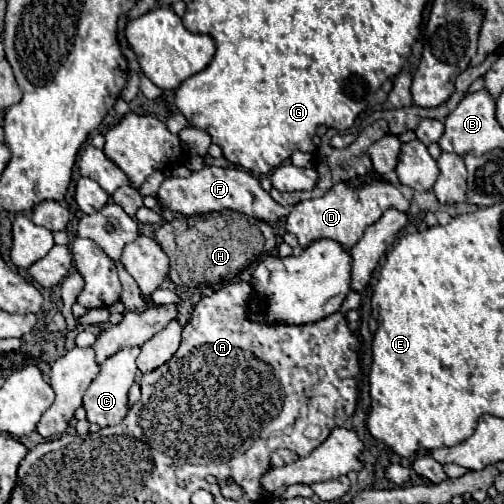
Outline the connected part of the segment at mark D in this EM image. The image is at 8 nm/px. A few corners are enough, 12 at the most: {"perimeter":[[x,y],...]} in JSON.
{"perimeter":[[381,178],[337,182],[295,204],[287,230],[303,248],[333,238],[353,248],[387,208],[409,210]]}

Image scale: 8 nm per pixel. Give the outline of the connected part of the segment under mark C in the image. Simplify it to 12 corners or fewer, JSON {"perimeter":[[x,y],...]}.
{"perimeter":[[139,348],[101,364],[83,404],[89,424],[115,426],[129,410]]}

